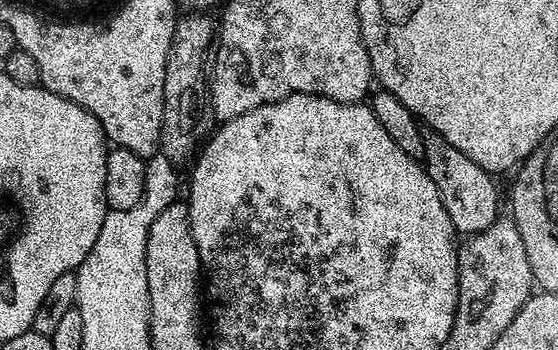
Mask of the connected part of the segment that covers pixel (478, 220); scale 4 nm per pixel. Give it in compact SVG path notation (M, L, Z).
M423 125L424 165L428 176L432 176L432 184L436 184L436 192L440 192L440 204L444 204L444 212L448 212L448 220L452 220L455 231L459 235L469 236L484 232L500 217L498 210L498 186L489 170L480 168L476 160L468 160L460 148L448 144L440 132Z

